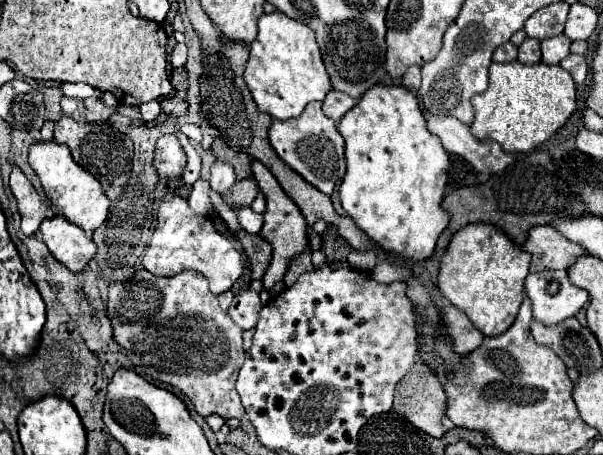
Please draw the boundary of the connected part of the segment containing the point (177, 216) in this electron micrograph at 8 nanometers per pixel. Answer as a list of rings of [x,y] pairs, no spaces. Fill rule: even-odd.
[[[170,195],[158,209],[158,223],[152,241],[144,255],[144,267],[158,277],[172,277],[180,271],[198,271],[210,281],[214,295],[228,291],[242,275],[244,265],[234,243],[214,229],[214,223],[206,215],[198,215],[188,207],[188,201],[180,195]]]

